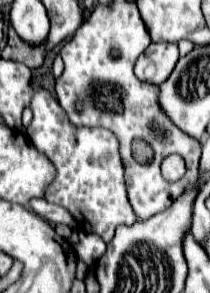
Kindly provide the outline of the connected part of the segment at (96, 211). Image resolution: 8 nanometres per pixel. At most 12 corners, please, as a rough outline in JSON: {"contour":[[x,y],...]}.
{"contour":[[35,90],[27,136],[57,170],[45,200],[109,244],[137,222],[117,138]]}

